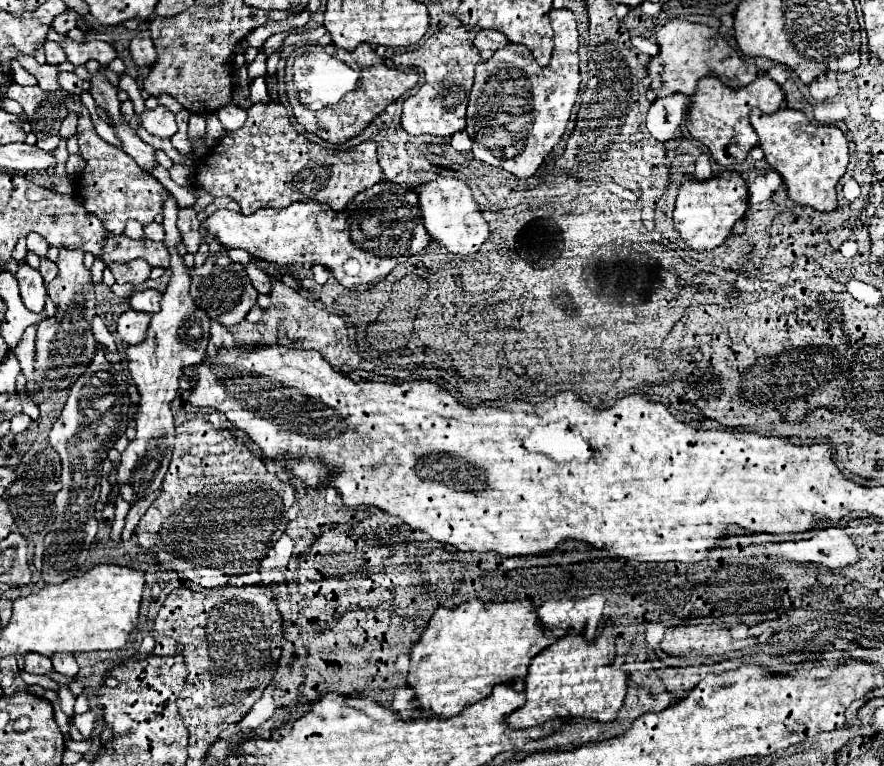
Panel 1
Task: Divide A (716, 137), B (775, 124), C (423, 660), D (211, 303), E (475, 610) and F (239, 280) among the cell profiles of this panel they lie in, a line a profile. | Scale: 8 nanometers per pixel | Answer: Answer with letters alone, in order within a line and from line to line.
A
B
C E
D F

